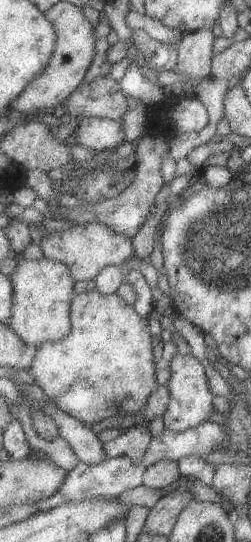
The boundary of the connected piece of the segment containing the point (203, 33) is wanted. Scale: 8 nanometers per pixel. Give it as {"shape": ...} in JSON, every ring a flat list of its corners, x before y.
{"shape":[[209,28,183,34,177,46,174,71,183,74,187,81,188,77,197,79,209,75,214,39]]}

